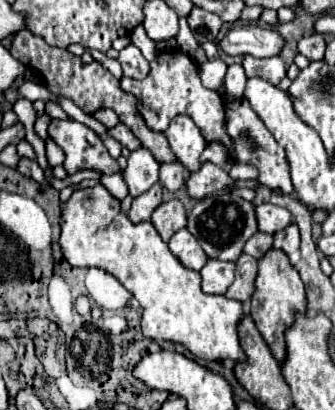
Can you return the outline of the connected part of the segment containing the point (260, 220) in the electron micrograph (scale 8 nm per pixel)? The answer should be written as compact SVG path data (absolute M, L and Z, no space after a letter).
M263 202L255 206L255 216L257 216L257 224L261 232L269 232L275 234L277 230L283 230L287 224L293 222L293 216L287 208Z

